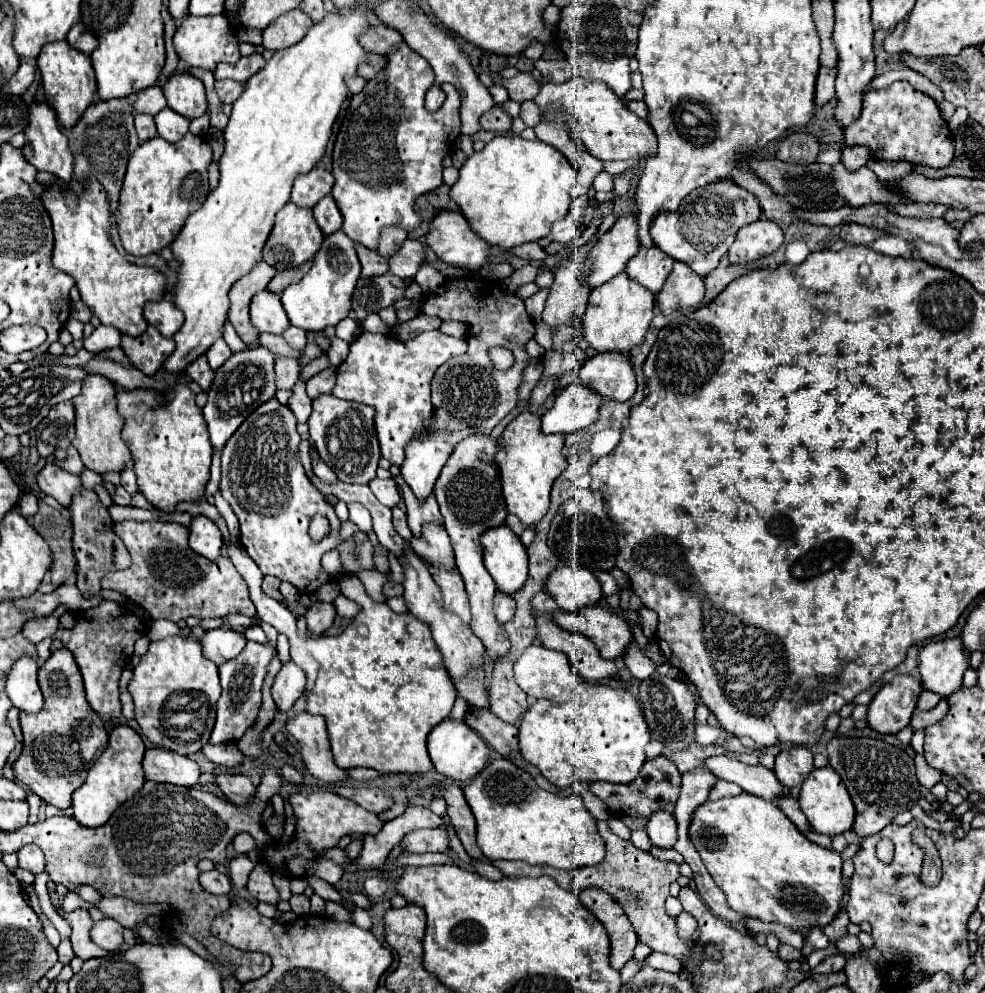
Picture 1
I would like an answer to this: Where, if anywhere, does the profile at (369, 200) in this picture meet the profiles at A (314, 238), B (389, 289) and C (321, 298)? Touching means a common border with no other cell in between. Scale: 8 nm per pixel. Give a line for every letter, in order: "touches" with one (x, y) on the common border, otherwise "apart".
A: apart
B: apart
C: touches (348, 236)

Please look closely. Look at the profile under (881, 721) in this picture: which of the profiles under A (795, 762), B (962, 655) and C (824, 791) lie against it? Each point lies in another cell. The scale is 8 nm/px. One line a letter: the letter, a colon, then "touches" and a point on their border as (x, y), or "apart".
A: apart
B: touches (921, 683)
C: apart

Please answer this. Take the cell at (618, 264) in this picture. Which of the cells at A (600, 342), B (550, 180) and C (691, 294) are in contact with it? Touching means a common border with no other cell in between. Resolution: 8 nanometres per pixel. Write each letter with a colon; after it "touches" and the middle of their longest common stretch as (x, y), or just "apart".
A: touches (607, 281)
B: apart
C: apart

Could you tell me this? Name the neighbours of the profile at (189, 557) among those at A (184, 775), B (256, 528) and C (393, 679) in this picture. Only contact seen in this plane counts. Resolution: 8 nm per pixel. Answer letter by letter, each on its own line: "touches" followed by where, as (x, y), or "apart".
A: apart
B: apart
C: touches (243, 580)

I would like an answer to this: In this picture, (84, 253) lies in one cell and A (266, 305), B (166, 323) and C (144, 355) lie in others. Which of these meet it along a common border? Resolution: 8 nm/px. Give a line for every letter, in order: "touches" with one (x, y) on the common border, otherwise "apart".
A: apart
B: touches (143, 307)
C: touches (136, 336)

